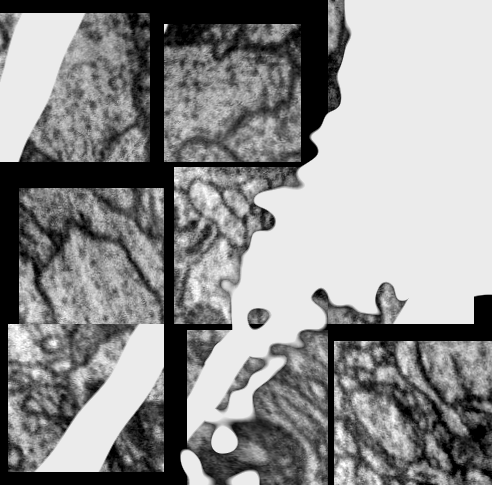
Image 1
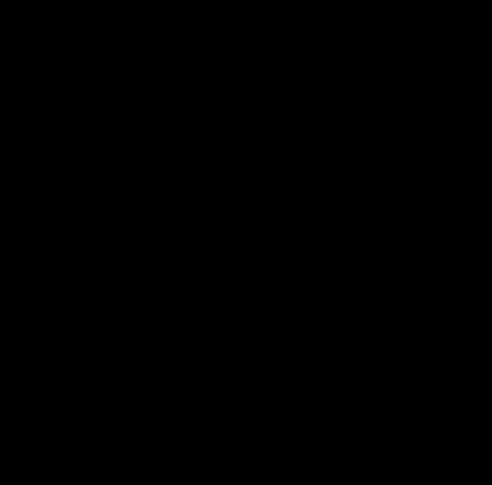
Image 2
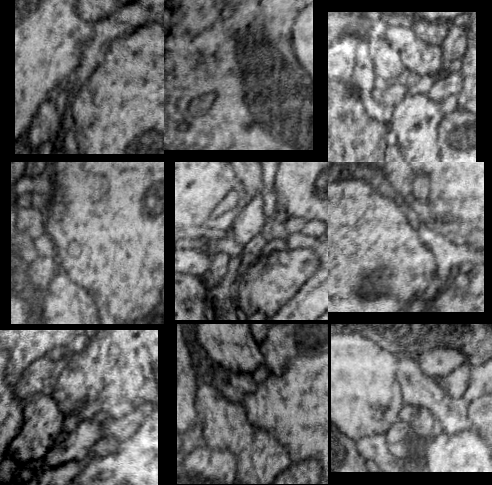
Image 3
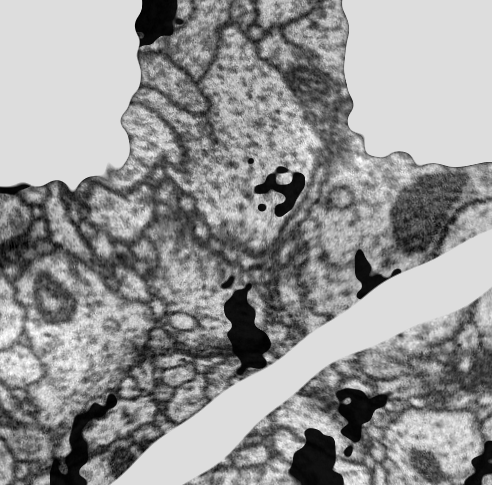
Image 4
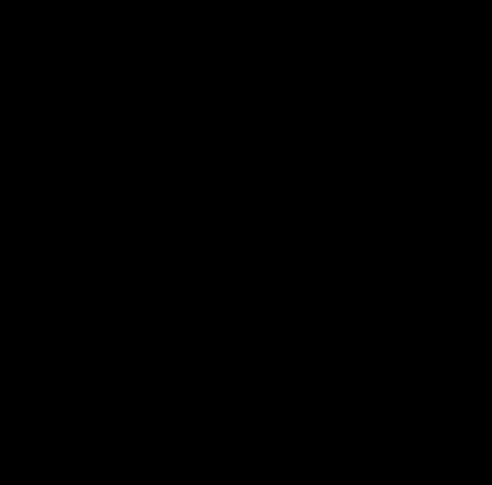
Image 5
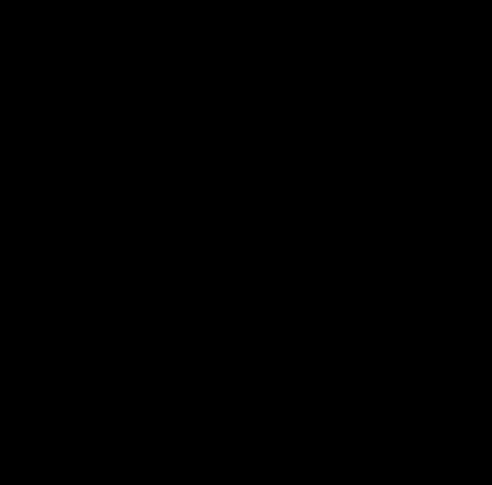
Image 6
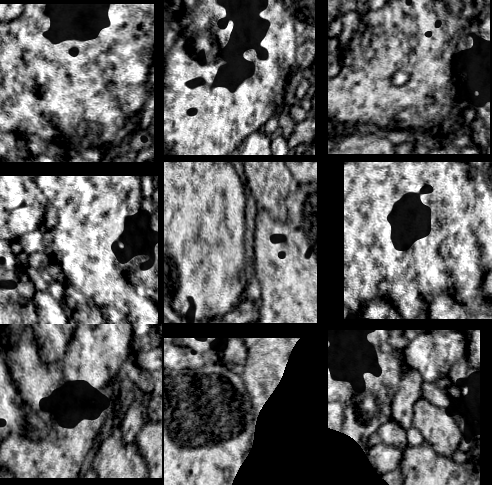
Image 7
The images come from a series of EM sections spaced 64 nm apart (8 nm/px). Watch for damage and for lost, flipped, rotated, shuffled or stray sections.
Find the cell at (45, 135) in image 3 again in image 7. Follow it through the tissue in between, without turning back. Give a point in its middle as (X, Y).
(244, 316)

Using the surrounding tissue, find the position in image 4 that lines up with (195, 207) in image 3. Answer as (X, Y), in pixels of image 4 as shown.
(329, 312)

